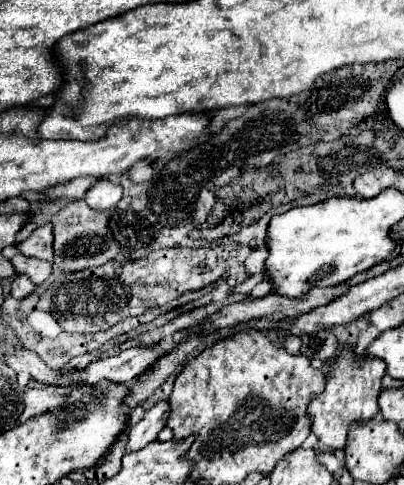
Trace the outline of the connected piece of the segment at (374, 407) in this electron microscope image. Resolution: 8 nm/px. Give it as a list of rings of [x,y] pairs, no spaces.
[[[344,349],[336,363],[332,363],[330,377],[326,381],[326,389],[322,395],[314,397],[308,407],[308,417],[312,423],[312,433],[318,437],[316,449],[322,453],[342,451],[348,441],[350,425],[358,421],[370,421],[380,413],[378,395],[382,391],[382,377],[386,371],[386,363],[374,357],[356,357],[354,351]]]

